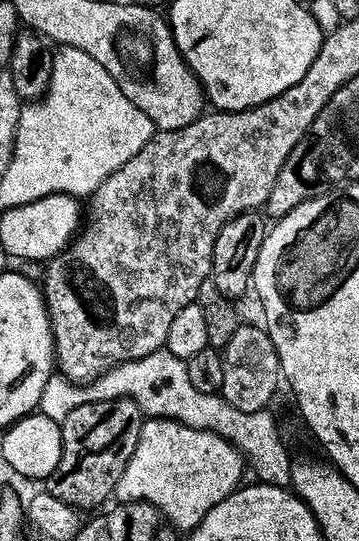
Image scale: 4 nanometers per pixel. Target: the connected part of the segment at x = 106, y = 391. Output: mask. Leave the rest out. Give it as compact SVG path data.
M165 347L139 360L124 361L91 382L76 383L60 373L53 373L47 380L38 408L45 416L62 423L70 411L85 403L115 401L123 397L135 401L146 418L172 419L190 429L209 430L218 434L244 455L250 472L252 469L258 482L283 488L290 486L293 459L287 455L272 410L240 411L222 394L205 394L197 390L190 382L186 362Z

